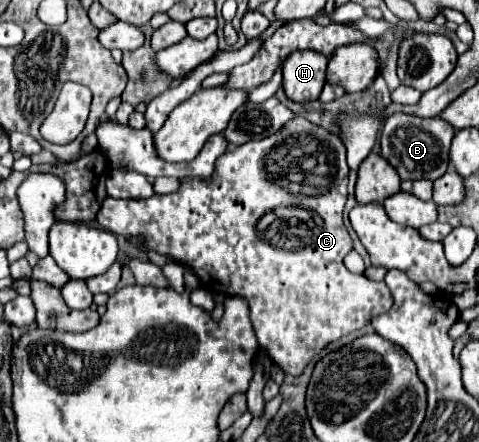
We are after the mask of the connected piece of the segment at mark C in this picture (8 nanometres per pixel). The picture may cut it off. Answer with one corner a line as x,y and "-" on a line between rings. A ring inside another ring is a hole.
295,117
289,123
285,123
285,127
281,127
279,131
275,131
273,135
269,135
265,139
249,141
245,145
227,149
227,153
217,159
217,167
215,167
211,177
207,177
207,179
181,179
181,187
175,193
153,195
149,199
107,197
101,203
101,209
97,213
97,223
103,229
107,229
115,235
141,239
141,243
145,243
147,251
157,251
159,255
165,255
165,257
169,257
171,261
175,261
183,267
187,265
199,277
199,283
205,291
221,293
221,295
227,295
227,297
231,297
231,295
245,297
249,301
251,323
253,323
253,331
257,335
259,345
267,349
271,359
287,375
301,375
301,371
309,365
309,361
315,355
319,355
329,343
335,343
341,337
365,327
373,317
389,311
389,307
393,305
393,295
383,281
377,283
377,281
369,281
365,275
353,275
351,271
347,271
347,267
343,263
345,255
353,249
353,241
351,241
345,225
343,225
343,207
345,207
345,201
347,201
347,175
349,175
349,167
345,163
345,145
341,143
341,139
337,135
325,131
323,127
313,125
305,117
-
303,191
323,191
323,193
313,197
313,195
305,195

